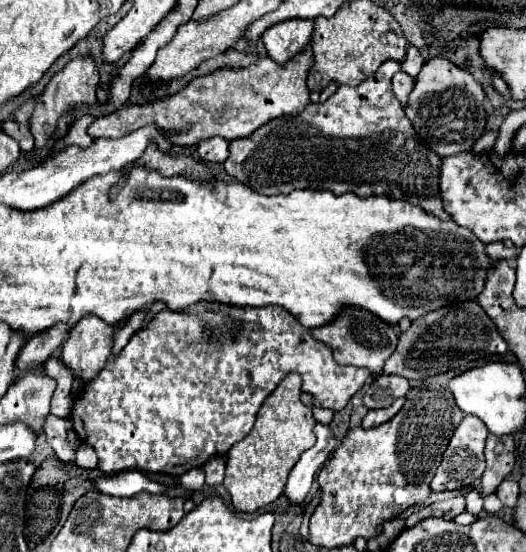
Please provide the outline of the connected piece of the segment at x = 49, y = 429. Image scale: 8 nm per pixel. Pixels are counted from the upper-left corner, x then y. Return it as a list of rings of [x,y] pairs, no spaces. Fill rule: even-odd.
[[[50,415],[46,419],[46,441],[48,445],[56,451],[56,457],[60,457],[62,463],[74,463],[74,457],[76,457],[76,449],[80,447],[78,445],[70,445],[68,437],[66,437],[66,421],[60,419],[60,417],[54,417]]]

